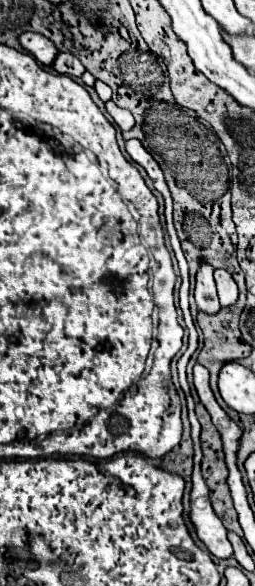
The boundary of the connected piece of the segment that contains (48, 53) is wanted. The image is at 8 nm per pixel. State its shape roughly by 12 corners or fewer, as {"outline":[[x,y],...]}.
{"outline":[[24,32],[20,44],[44,66],[58,56],[54,42],[36,32]]}

